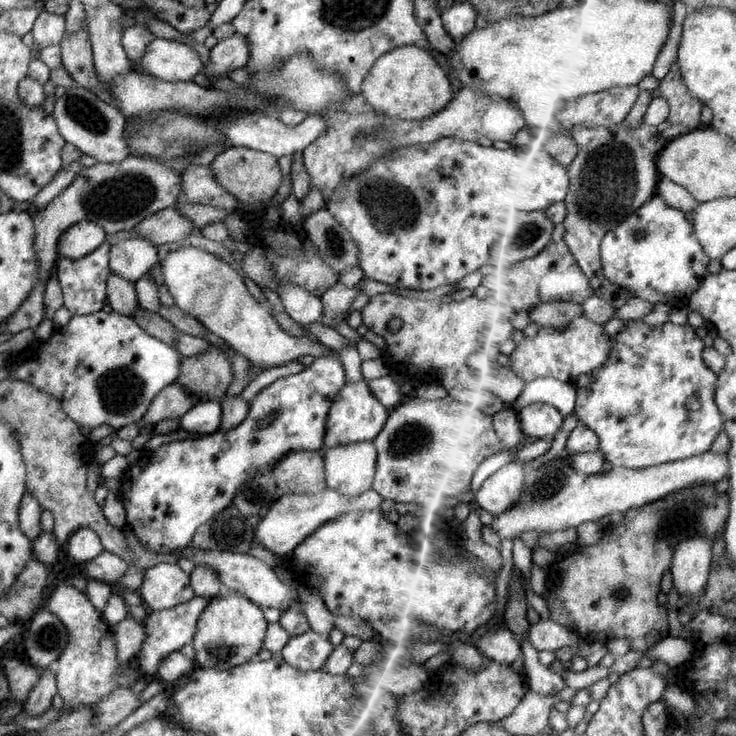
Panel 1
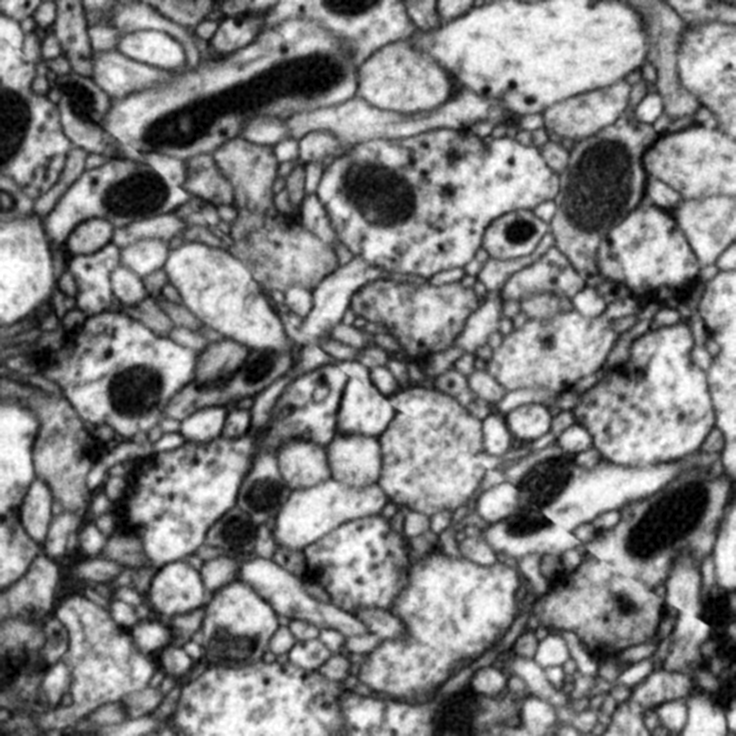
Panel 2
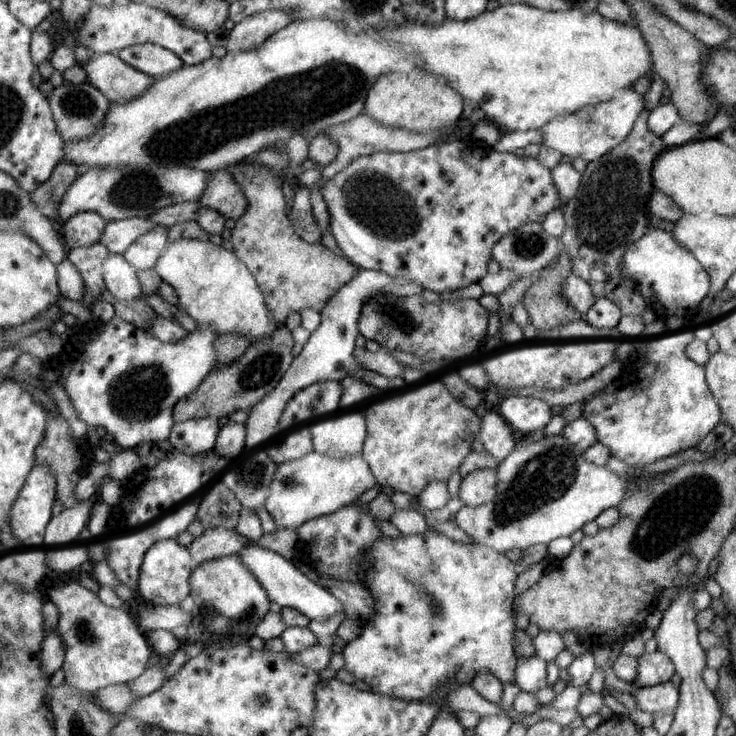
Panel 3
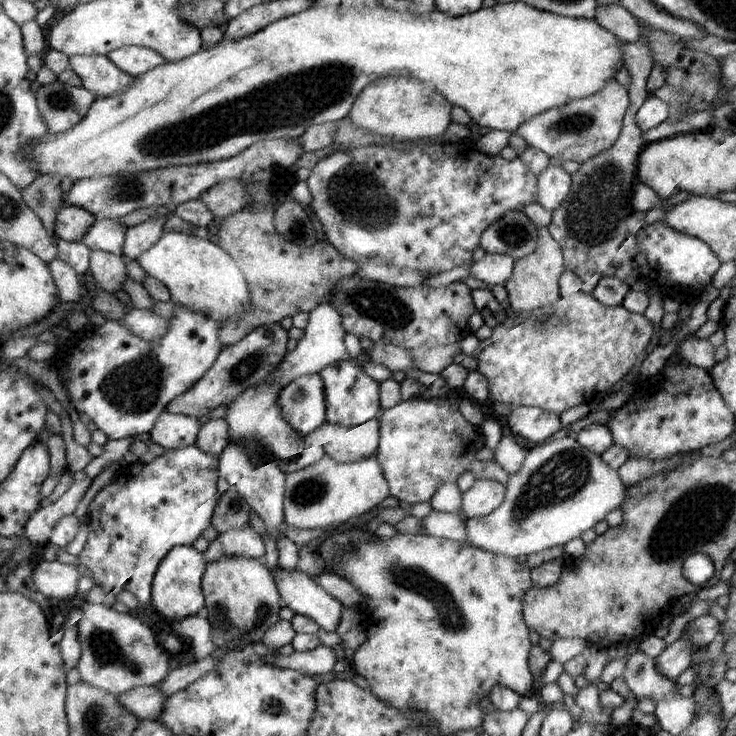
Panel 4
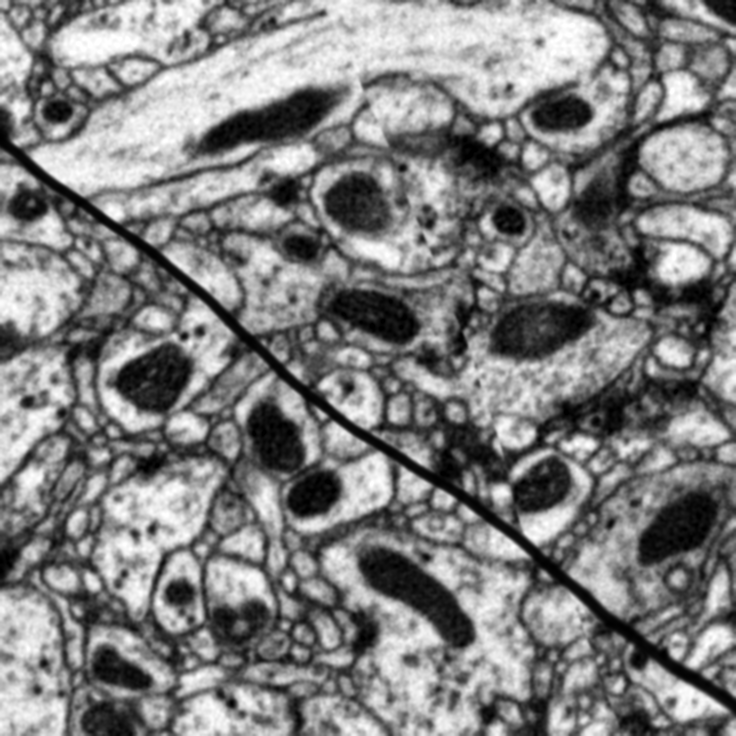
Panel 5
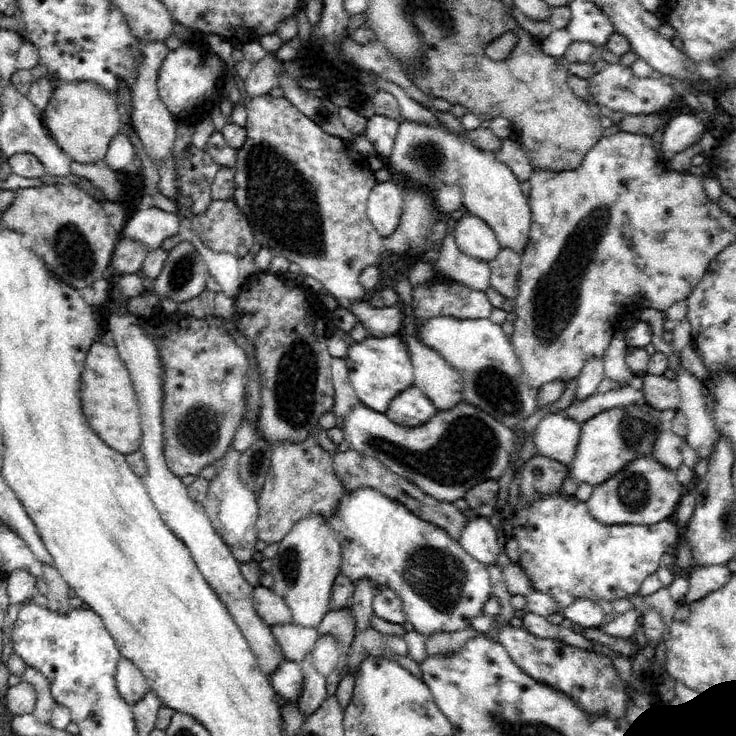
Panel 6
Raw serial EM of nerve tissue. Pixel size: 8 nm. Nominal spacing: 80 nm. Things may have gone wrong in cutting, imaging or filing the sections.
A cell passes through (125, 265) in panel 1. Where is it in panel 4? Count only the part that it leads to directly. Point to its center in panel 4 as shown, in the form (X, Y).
(141, 238)

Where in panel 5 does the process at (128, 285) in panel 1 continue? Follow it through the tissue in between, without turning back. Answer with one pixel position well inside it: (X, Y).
(125, 256)

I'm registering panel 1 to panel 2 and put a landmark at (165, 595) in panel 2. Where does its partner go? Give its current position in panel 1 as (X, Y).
(156, 594)

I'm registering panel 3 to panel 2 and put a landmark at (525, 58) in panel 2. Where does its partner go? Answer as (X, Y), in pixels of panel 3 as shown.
(534, 70)

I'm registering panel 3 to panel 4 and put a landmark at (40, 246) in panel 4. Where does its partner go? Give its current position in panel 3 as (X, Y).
(50, 245)

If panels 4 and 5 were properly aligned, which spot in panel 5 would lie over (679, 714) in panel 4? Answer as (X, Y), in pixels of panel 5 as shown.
(678, 699)

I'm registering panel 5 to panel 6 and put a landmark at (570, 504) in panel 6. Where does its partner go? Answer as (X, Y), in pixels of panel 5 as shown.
(189, 529)

